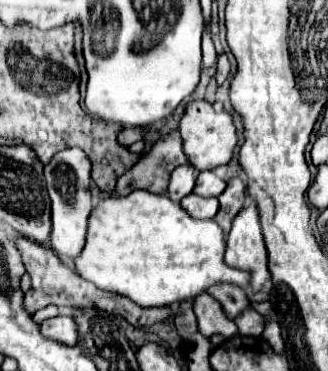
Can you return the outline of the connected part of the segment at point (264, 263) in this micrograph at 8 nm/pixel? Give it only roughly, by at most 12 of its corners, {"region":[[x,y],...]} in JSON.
{"region":[[256,205],[242,209],[226,239],[226,265],[270,281]]}

